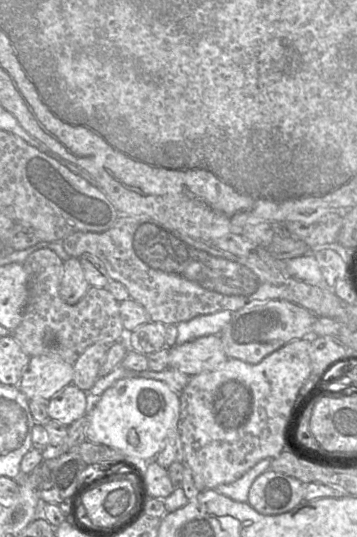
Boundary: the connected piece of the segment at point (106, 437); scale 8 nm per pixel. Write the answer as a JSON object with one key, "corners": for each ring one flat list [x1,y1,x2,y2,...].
{"corners":[[120,379,91,405,88,414,86,440,116,449,128,458,155,461,169,440,179,435,179,393,159,380]]}

